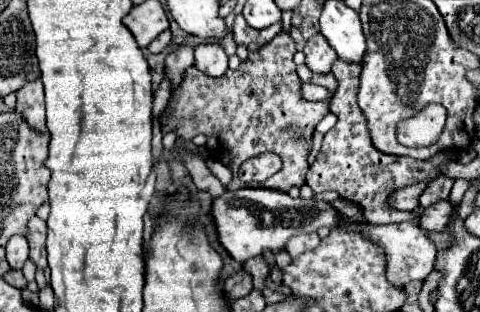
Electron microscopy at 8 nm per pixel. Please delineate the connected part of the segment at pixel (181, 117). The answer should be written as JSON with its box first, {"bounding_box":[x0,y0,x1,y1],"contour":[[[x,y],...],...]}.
{"bounding_box":[160,34,330,192],"contour":[[[278,34],[268,46],[252,52],[238,70],[228,70],[222,78],[210,78],[194,66],[186,70],[186,80],[172,94],[170,106],[160,118],[162,132],[176,130],[182,140],[192,140],[196,134],[208,136],[210,158],[226,160],[234,174],[230,190],[244,187],[238,180],[238,168],[244,160],[260,154],[274,152],[282,158],[284,166],[278,174],[263,182],[246,186],[270,188],[288,192],[292,186],[302,186],[308,172],[308,154],[312,146],[312,132],[316,124],[330,112],[328,102],[306,102],[300,96],[300,78],[294,64],[294,40],[290,34]]]}

